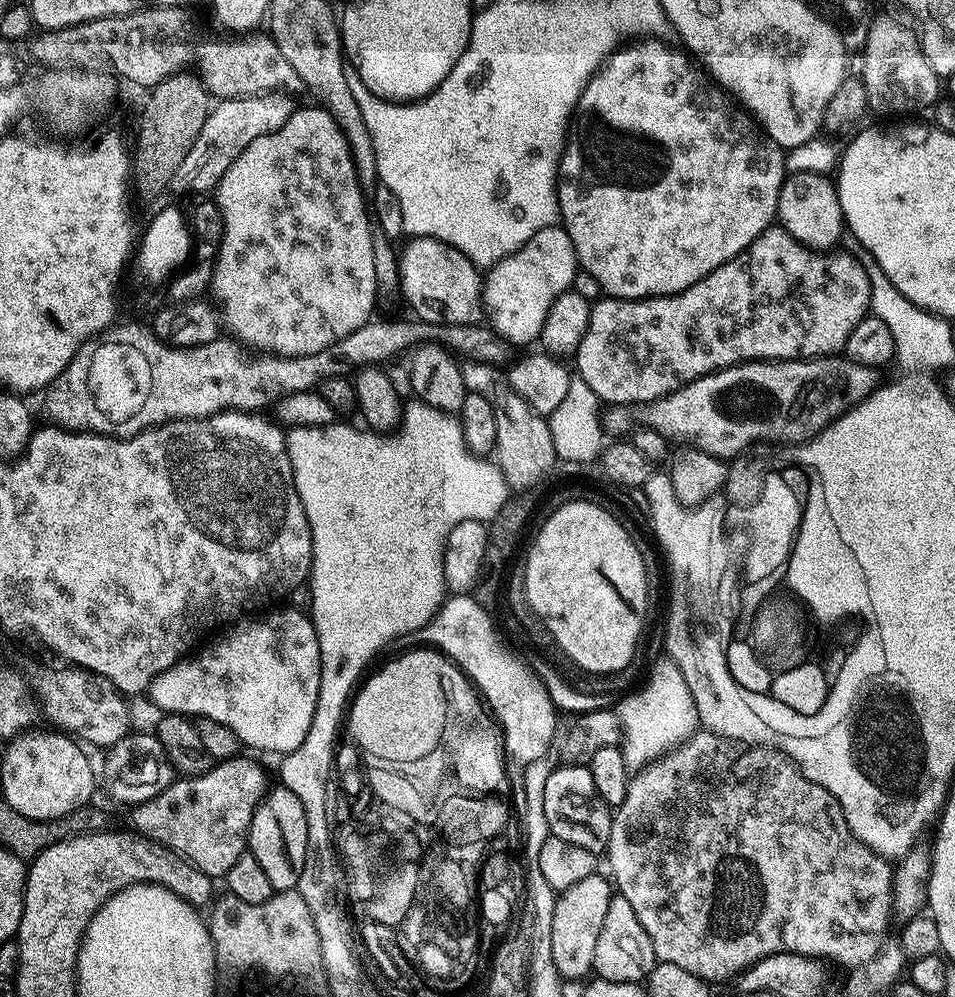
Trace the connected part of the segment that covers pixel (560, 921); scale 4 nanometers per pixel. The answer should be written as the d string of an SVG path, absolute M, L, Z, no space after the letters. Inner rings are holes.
M600 875L582 878L582 882L574 882L570 890L555 897L553 929L550 930L551 953L557 974L565 981L580 980L592 972L594 946L598 946L598 934L602 934L602 922L606 919L606 910L610 910L610 902L614 895L609 877Z

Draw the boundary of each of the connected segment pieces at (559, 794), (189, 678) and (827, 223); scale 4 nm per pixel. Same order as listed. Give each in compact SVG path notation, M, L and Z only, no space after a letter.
M564 764L559 767L553 767L546 778L545 814L549 829L566 842L580 844L582 850L603 853L610 838L612 825L612 812L608 803L594 787L594 778L590 778L587 766Z
M291 606L284 607L231 625L223 633L225 636L214 641L205 652L197 651L167 668L162 675L156 676L152 680L150 697L161 708L159 711L164 714L179 714L185 718L214 718L214 722L230 726L230 730L238 734L241 745L248 747L249 744L264 752L287 754L302 746L306 730L310 730L310 722L314 722L314 710L318 706L322 662L318 634L311 615Z
M804 173L791 175L788 179L785 179L780 191L780 197L778 198L776 214L779 227L787 230L799 244L804 244L805 247L819 254L824 254L829 250L835 249L832 247L839 242L840 235L845 235L846 232L842 206L838 202L838 194L836 193L836 185L827 175Z

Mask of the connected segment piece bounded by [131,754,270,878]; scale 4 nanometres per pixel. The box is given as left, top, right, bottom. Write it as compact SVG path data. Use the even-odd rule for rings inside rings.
M246 756L213 763L200 776L173 780L162 794L131 809L131 827L145 840L175 852L199 872L213 878L227 877L230 866L247 849L254 810L270 784L263 770Z

